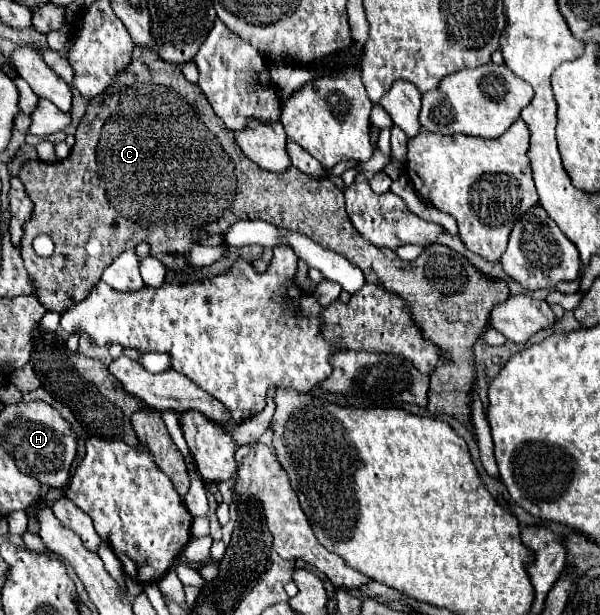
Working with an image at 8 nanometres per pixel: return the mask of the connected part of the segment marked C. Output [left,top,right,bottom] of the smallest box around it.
[18,46,510,424]

